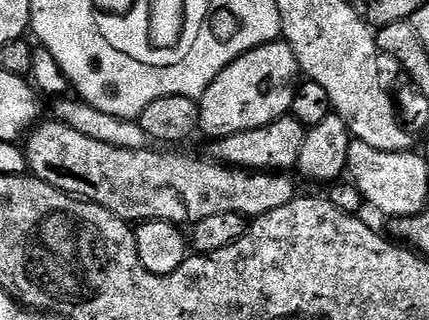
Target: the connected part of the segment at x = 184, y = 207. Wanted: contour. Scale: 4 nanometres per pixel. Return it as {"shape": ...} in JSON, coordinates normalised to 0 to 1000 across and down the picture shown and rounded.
{"shape":[[[93,375],[61,419],[58,475],[65,531],[105,572],[133,584],[145,603],[159,603],[163,616],[191,616],[196,628],[214,628],[221,641],[263,659],[263,672],[298,697],[392,691],[420,709],[443,709],[469,684],[487,684],[487,672],[515,672],[522,659],[543,659],[543,672],[592,684],[627,659],[646,659],[646,647],[664,647],[664,634],[674,634],[692,613],[688,566],[678,556],[681,544],[669,534],[552,528],[522,516],[515,503],[485,497],[480,488],[452,491],[445,478],[408,478],[417,472],[359,478],[359,463],[352,459],[338,466],[254,459],[254,447],[235,447],[226,434],[207,434],[170,409],[170,397],[161,397],[147,378],[117,375]]]}

